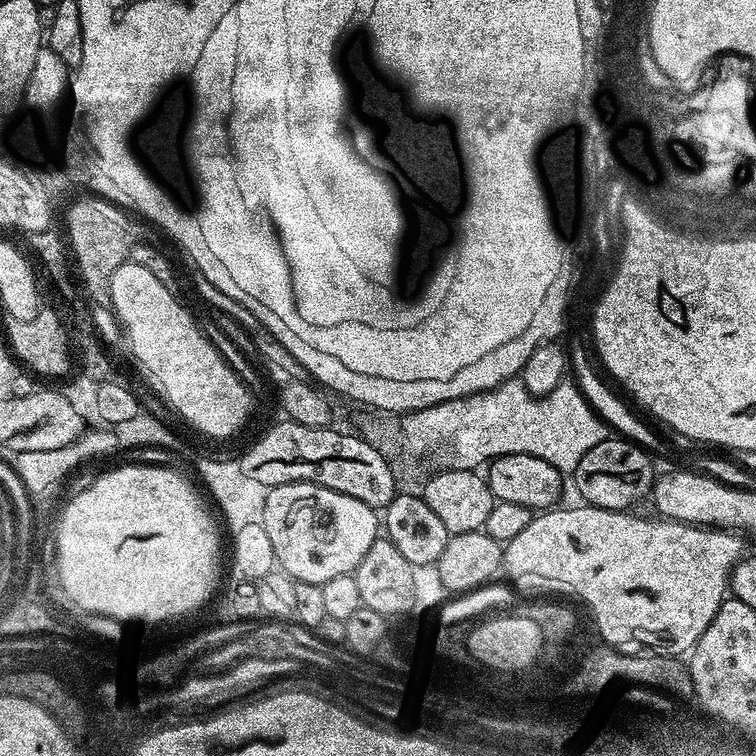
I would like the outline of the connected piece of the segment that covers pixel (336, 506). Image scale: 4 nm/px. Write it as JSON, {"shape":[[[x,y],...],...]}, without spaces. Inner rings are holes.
{"shape":[[[306,482],[277,484],[269,487],[267,492],[262,523],[271,545],[274,546],[277,565],[293,581],[301,584],[322,585],[330,582],[330,578],[355,573],[358,562],[366,558],[366,550],[370,550],[370,546],[378,538],[377,509],[366,506],[364,502],[358,502],[356,498],[350,498],[346,494],[338,494],[329,488]]]}

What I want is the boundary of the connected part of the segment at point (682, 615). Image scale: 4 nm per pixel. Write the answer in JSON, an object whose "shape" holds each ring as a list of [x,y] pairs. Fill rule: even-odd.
{"shape":[[[556,506],[551,510],[544,510],[533,515],[532,521],[526,526],[526,530],[522,530],[522,534],[518,534],[518,538],[507,541],[503,545],[503,571],[505,573],[508,571],[516,580],[524,580],[527,576],[532,576],[541,578],[544,582],[556,582],[566,585],[568,591],[573,592],[576,596],[581,596],[588,603],[589,610],[596,615],[595,627],[604,631],[611,640],[630,640],[631,638],[635,645],[638,643],[648,646],[650,648],[647,649],[650,649],[653,653],[675,657],[679,657],[681,654],[695,648],[698,638],[704,633],[706,626],[710,626],[710,622],[718,615],[718,606],[726,599],[726,593],[729,591],[732,579],[732,569],[745,555],[746,549],[744,549],[743,542],[739,540],[741,537],[732,530],[706,528],[699,524],[680,524],[676,520],[667,518],[643,520],[632,516],[631,511],[628,510],[615,512],[609,508],[593,508],[591,506],[580,506],[584,508],[560,507]]]}

